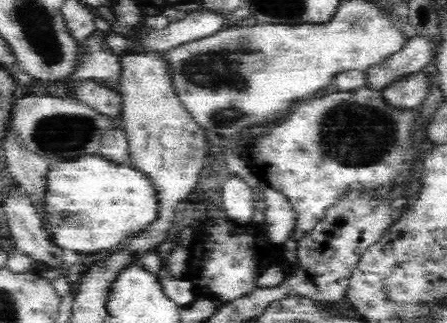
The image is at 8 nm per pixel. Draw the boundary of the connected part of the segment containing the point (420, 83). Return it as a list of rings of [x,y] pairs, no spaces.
[[[417,72],[408,76],[403,81],[389,85],[379,91],[381,102],[397,110],[415,110],[421,105],[421,99],[428,91],[428,81]]]

